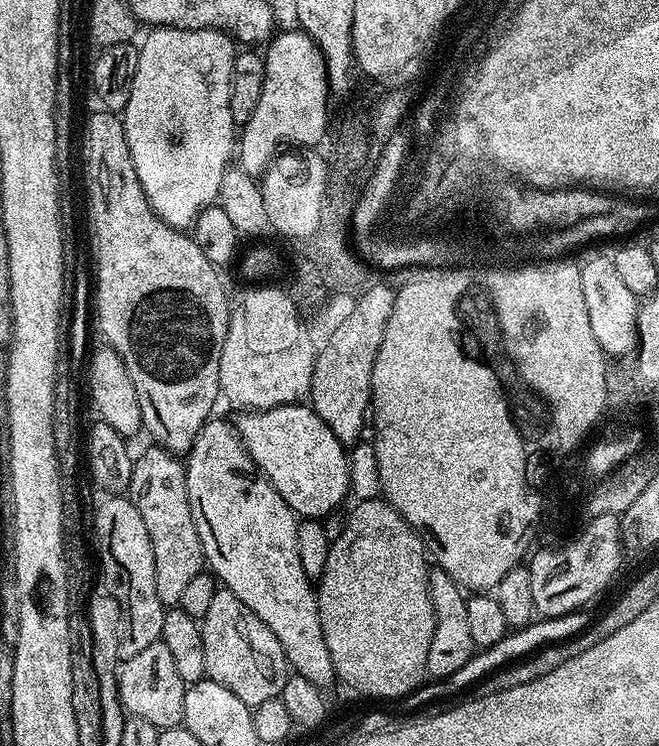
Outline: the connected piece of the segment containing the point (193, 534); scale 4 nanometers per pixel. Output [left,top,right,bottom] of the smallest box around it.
[127,447,205,606]

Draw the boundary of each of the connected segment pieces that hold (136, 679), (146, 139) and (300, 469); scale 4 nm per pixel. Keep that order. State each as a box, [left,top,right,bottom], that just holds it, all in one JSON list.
[[118,639,184,730],[122,28,238,230],[234,403,352,518]]

